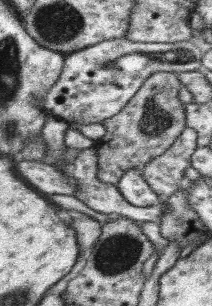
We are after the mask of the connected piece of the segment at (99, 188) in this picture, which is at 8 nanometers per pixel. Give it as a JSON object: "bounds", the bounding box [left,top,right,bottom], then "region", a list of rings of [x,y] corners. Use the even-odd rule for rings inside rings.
{"bounds":[69,147,168,222],"region":[[[87,147],[79,150],[79,154],[73,158],[73,162],[70,164],[71,168],[69,169],[70,179],[75,181],[75,184],[78,185],[78,190],[74,195],[79,201],[82,201],[84,205],[87,205],[93,211],[97,213],[103,213],[110,216],[121,216],[129,218],[131,220],[140,220],[140,221],[154,221],[157,222],[161,214],[165,214],[168,210],[166,204],[163,202],[163,198],[160,204],[156,206],[149,206],[147,208],[139,208],[132,206],[129,202],[126,202],[125,199],[121,196],[121,193],[117,190],[115,185],[104,184],[97,179],[97,163],[95,162],[95,147]]]}

